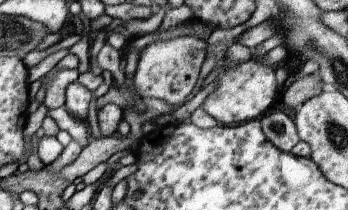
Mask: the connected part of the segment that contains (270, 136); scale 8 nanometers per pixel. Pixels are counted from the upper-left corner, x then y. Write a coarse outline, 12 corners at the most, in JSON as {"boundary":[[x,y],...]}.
{"boundary":[[283,107],[259,118],[264,136],[285,153],[298,144],[291,112]]}

